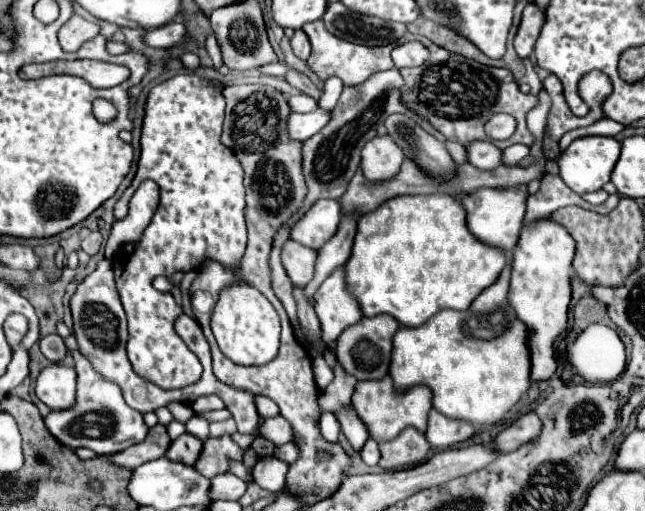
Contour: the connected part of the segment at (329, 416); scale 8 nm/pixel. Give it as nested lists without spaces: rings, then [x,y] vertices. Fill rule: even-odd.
[[[323,413],[321,417],[325,417],[325,419],[323,419],[323,437],[325,437],[327,441],[335,443],[335,441],[337,441],[337,435],[339,435],[339,431],[341,431],[337,417],[335,417],[333,413]]]

